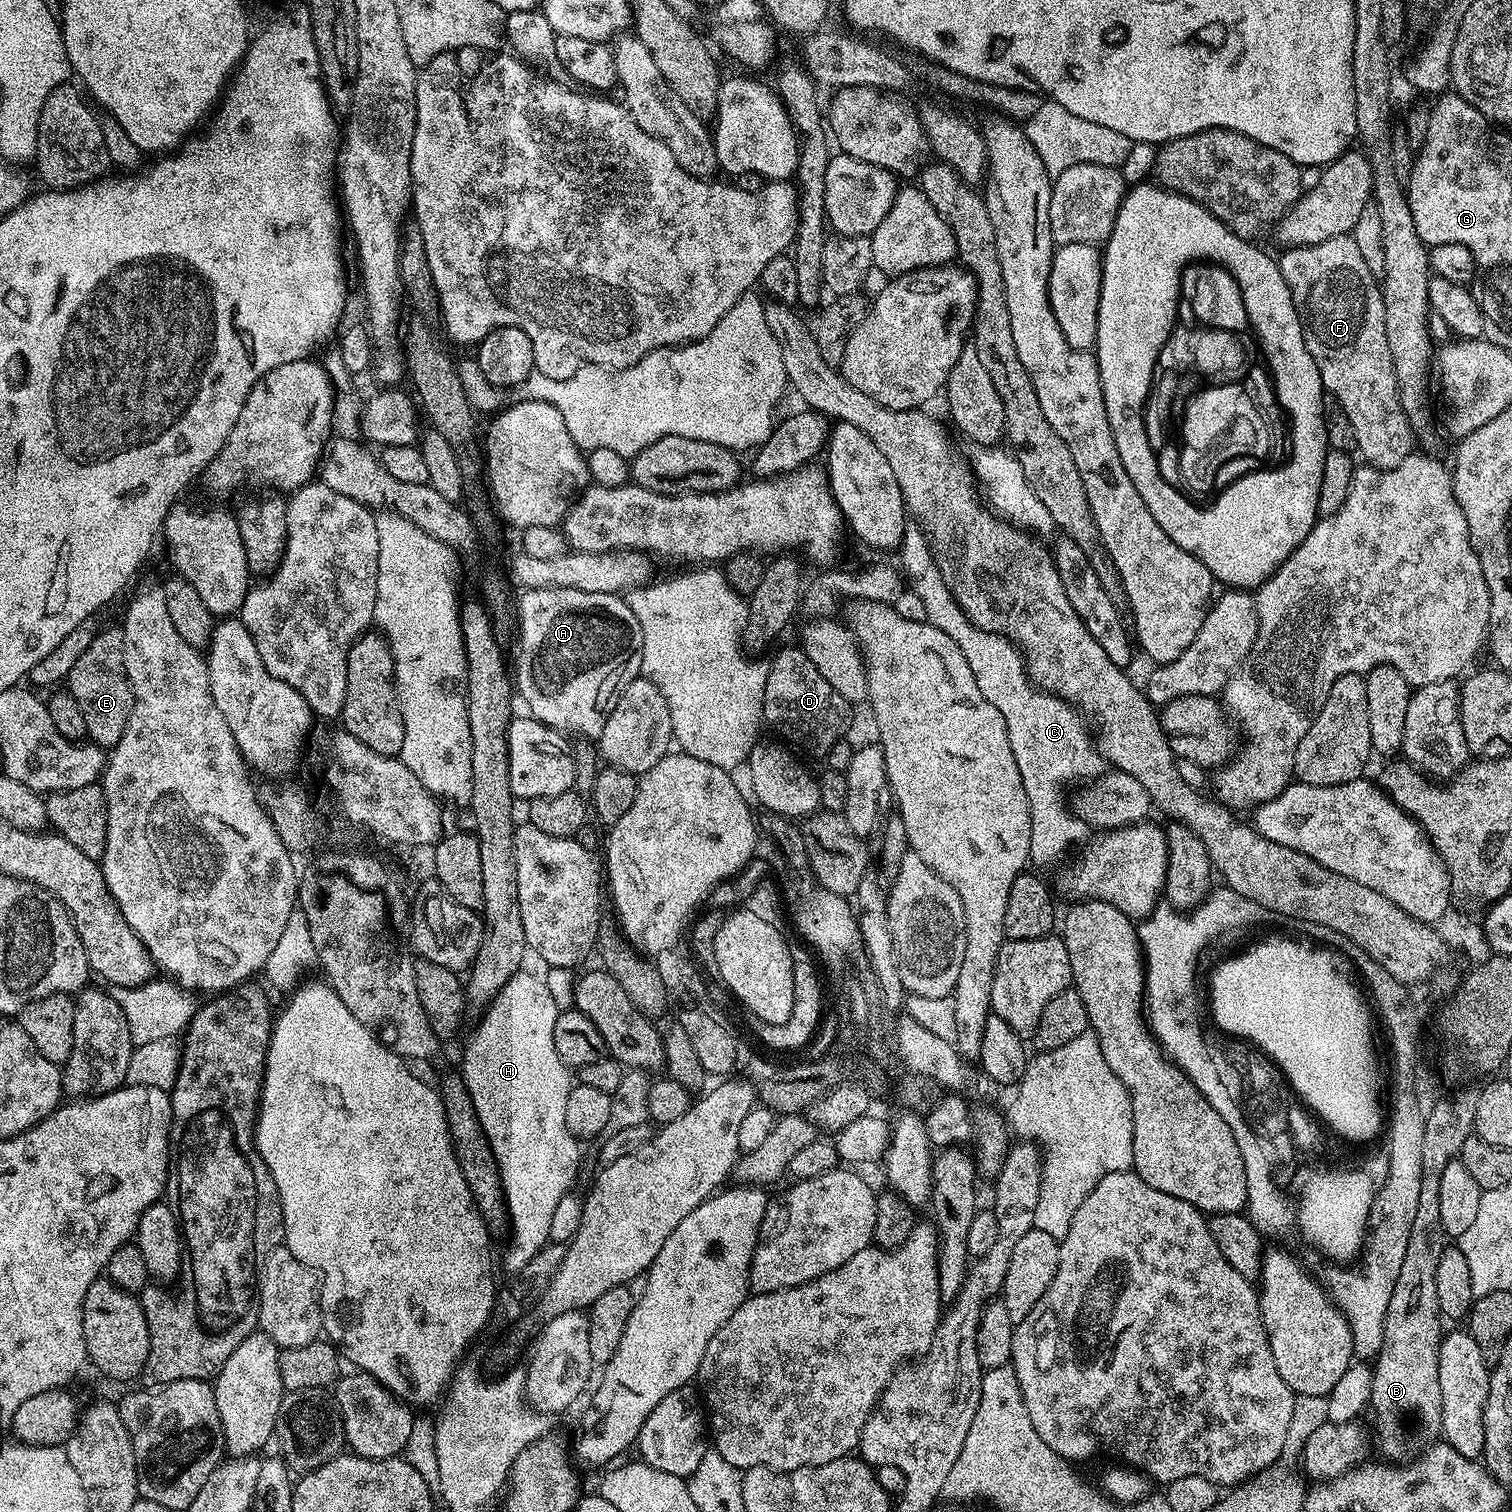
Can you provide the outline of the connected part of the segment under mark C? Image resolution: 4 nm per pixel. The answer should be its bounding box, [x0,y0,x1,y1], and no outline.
[898,531,1102,865]

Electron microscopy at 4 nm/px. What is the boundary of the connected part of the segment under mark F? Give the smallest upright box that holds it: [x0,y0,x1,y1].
[1278,234,1414,468]

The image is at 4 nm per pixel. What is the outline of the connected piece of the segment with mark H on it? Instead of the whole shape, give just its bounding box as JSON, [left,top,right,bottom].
[462,970,581,1274]

